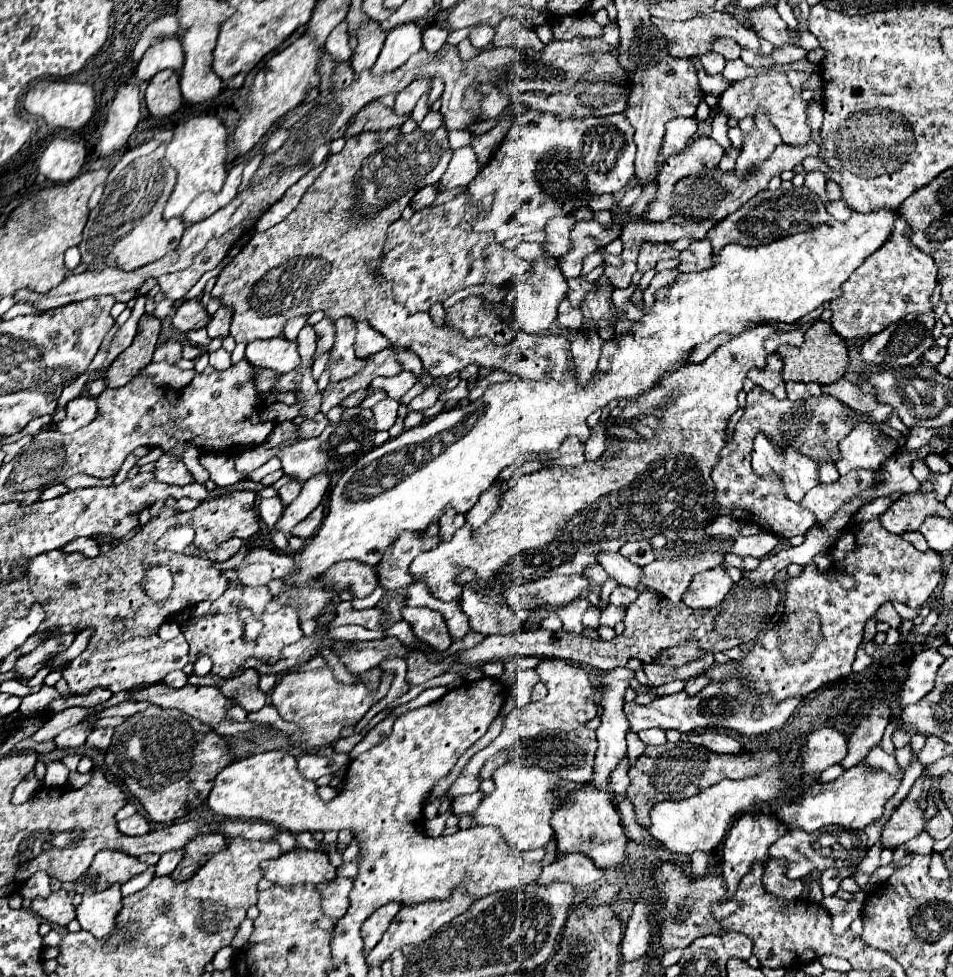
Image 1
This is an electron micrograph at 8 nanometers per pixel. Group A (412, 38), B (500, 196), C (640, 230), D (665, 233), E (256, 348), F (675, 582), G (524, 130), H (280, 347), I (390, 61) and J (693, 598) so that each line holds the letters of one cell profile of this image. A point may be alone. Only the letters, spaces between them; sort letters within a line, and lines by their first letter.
A I
B G
C D
E H
F
J

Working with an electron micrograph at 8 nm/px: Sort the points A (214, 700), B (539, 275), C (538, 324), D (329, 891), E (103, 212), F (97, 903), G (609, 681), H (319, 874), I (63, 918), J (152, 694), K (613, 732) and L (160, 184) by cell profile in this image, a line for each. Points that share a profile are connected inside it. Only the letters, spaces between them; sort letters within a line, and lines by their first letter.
A J
B C
D
E L
F
G K
H
I

